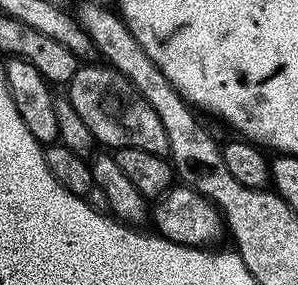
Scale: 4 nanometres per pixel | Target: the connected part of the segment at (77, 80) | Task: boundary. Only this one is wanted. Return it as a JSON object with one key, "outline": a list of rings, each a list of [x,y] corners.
{"outline":[[[92,63],[81,64],[75,75],[66,82],[66,89],[68,89],[66,100],[72,104],[74,111],[82,119],[82,123],[86,123],[88,130],[96,136],[97,142],[112,151],[141,149],[159,157],[165,156],[168,152],[166,127],[162,127],[162,119],[158,119],[158,111],[154,111],[154,107],[150,107],[150,103],[146,103],[144,96],[111,65],[107,63],[88,64]]]}

